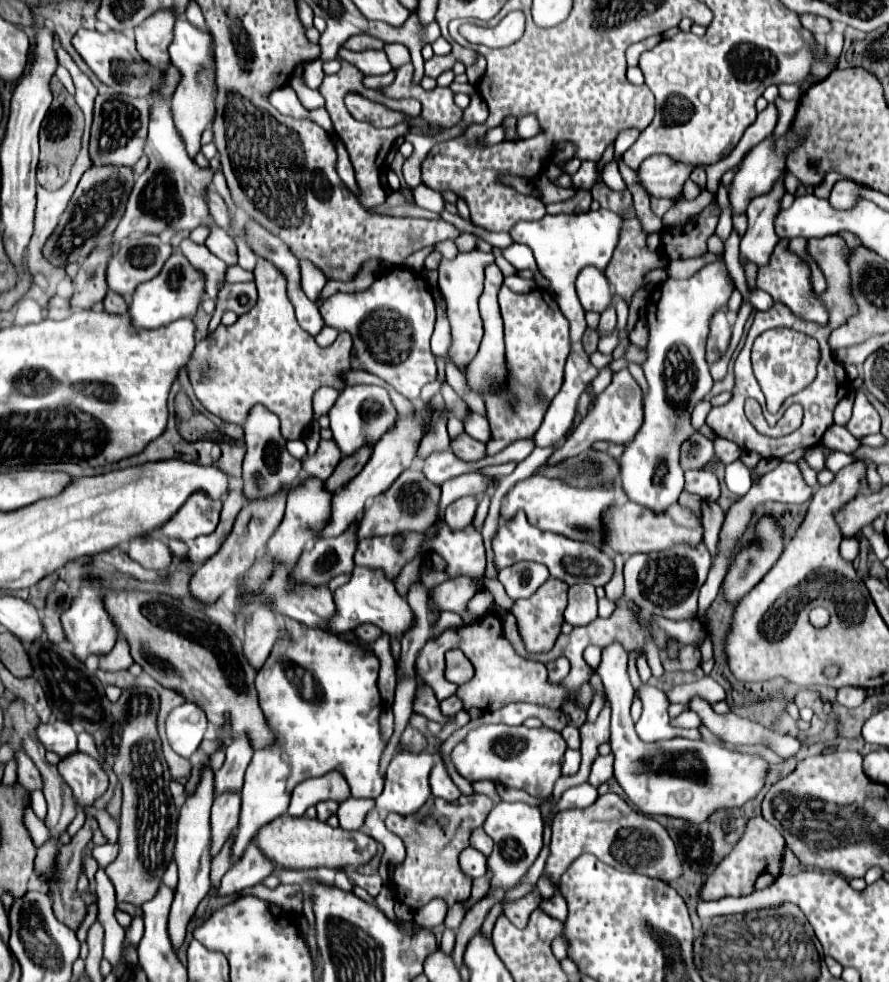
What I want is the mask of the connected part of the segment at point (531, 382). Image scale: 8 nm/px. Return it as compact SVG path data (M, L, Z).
M503 285L499 291L499 307L505 321L507 393L491 391L483 397L487 421L491 425L491 439L485 443L485 453L489 457L519 439L529 439L535 435L551 399L561 389L565 359L571 351L569 321L559 311L559 305L547 289L533 289L521 295Z

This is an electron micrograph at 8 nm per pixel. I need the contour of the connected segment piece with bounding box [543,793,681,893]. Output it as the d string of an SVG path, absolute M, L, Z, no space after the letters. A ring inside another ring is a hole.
M617 793L599 795L599 799L587 809L565 809L553 817L553 835L549 845L549 857L545 861L543 873L553 883L559 893L559 879L571 867L573 859L583 853L595 855L599 861L619 869L637 871L653 879L671 883L681 875L681 863L675 853L675 843L671 841L665 827L661 827L651 817L645 817L631 809Z

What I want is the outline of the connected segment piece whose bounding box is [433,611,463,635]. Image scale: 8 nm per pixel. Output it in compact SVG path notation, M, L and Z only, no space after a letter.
M443 611L439 621L433 625L433 633L439 635L443 633L447 627L457 627L463 625L463 619L457 615L457 613L451 613L451 611Z

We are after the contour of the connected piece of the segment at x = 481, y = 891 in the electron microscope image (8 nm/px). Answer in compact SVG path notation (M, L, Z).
M487 871L483 877L479 877L479 879L475 879L473 881L473 891L471 891L471 897L463 903L467 909L471 909L481 897L485 897L487 895L487 889L489 889L489 883L491 883L491 873Z

